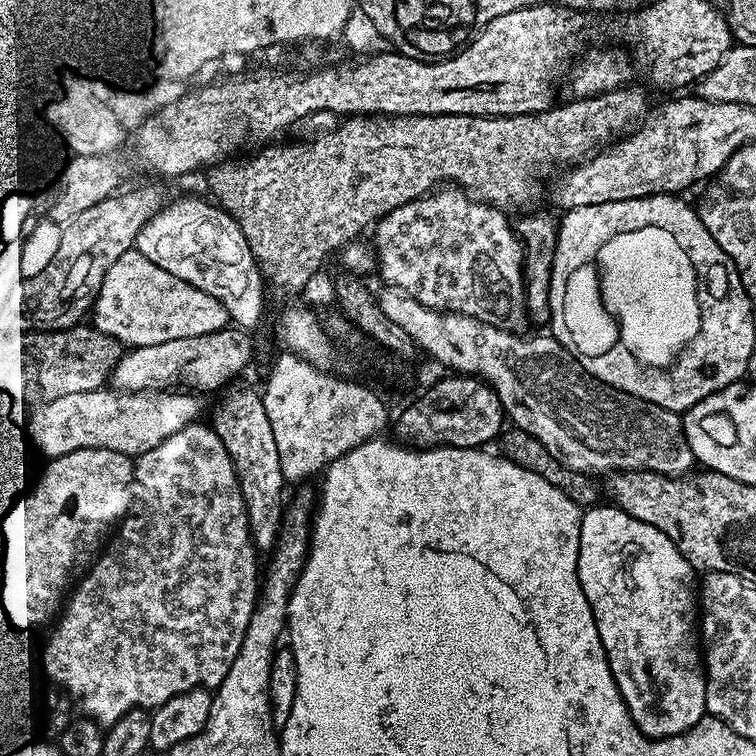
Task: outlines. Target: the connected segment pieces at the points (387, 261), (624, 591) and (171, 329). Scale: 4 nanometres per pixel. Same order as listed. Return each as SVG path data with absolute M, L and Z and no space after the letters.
M444 186L433 191L427 196L421 196L419 200L410 202L398 210L394 210L383 220L375 225L376 244L378 249L378 272L381 272L389 280L393 289L399 290L413 296L424 306L430 306L439 312L457 312L463 316L473 316L474 318L493 324L495 328L503 328L505 332L516 332L520 323L526 320L526 301L524 299L524 246L521 237L516 237L514 229L508 225L509 217L501 209L493 208L490 204L485 204L479 198L473 198L459 186Z
M593 506L581 515L582 530L580 531L580 546L578 548L578 578L582 590L586 594L586 602L590 602L590 610L600 619L600 632L607 644L610 662L615 668L618 690L624 699L624 705L628 707L632 721L638 726L638 730L650 740L661 740L667 736L681 736L706 715L706 682L704 681L704 665L702 663L702 644L698 639L698 576L692 563L685 558L683 552L676 549L676 544L662 530L658 530L652 524L641 520L635 520L630 514L615 506L600 508Z
M160 262L155 263L144 265L141 263L127 277L126 291L122 296L124 320L136 331L141 345L194 338L195 335L210 335L229 327L228 308L219 295L200 286L195 288L190 281L183 280L184 276L177 274L171 267Z

